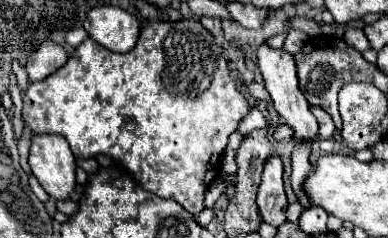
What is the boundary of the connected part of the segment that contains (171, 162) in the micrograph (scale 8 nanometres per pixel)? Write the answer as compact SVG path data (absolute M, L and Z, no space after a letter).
M197 17L193 19L183 19L177 23L165 23L165 21L153 21L147 23L141 29L139 41L135 45L133 51L129 53L113 53L109 49L105 49L103 45L99 45L93 39L85 39L69 57L69 61L57 69L53 75L49 75L43 81L31 83L23 95L23 121L25 125L31 129L33 135L43 135L43 133L55 133L67 139L67 143L71 145L71 151L77 159L89 159L89 157L97 157L97 155L107 155L111 159L115 159L145 191L155 193L163 199L173 199L177 201L181 207L185 207L189 213L201 213L203 211L203 193L207 191L207 187L211 185L211 181L215 179L215 175L219 175L219 163L221 163L221 155L227 147L227 139L229 135L237 129L237 123L241 117L245 117L249 111L249 105L245 101L245 97L237 91L235 81L229 75L227 69L227 57L223 53L223 49L215 43L213 35L199 23Z

